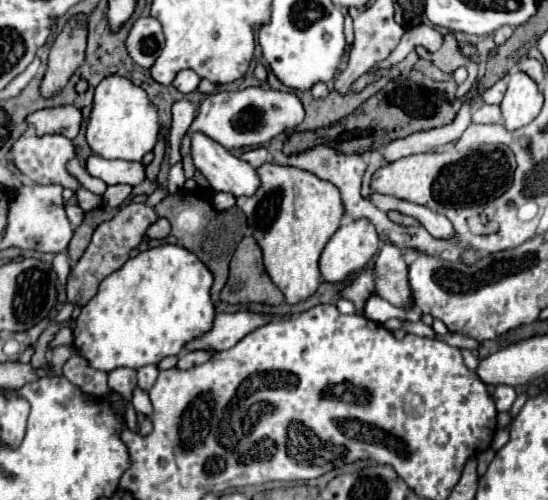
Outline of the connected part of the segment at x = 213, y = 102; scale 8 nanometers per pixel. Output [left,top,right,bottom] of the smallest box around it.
[181,87,305,153]

